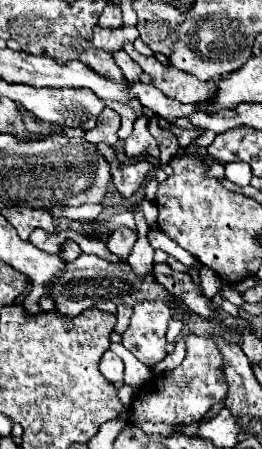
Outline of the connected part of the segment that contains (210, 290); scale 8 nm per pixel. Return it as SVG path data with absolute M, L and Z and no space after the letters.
M205 266L199 271L199 279L203 294L209 299L212 299L223 286L223 281L215 275L215 272Z

